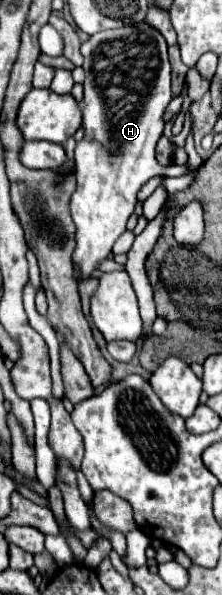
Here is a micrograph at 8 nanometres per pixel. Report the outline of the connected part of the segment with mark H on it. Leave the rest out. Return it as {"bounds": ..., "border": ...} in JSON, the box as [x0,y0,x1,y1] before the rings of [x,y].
{"bounds":[70,23,187,281],"border":[[[148,23],[108,29],[82,43],[82,57],[86,71],[82,127],[86,135],[74,151],[76,191],[70,197],[70,215],[76,225],[72,263],[80,271],[80,281],[86,281],[108,259],[112,245],[126,231],[140,187],[160,173],[179,177],[187,164],[166,169],[154,157],[164,127],[164,111],[172,101],[171,65],[164,37]]]}

